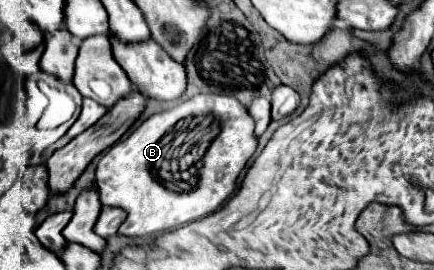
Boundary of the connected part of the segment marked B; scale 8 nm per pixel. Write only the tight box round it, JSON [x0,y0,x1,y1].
[97,94,271,238]

